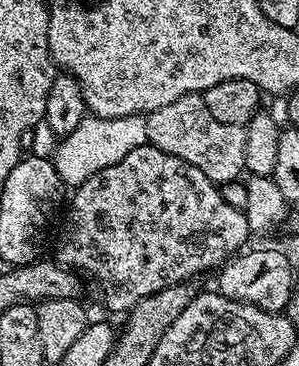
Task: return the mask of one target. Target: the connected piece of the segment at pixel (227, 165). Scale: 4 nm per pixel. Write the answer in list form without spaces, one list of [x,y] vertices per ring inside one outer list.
[[[195,93],[180,97],[178,101],[172,101],[172,105],[164,105],[162,109],[156,109],[145,116],[146,142],[151,147],[160,149],[163,155],[175,155],[188,165],[196,165],[200,173],[204,173],[213,183],[233,183],[239,178],[238,174],[246,171],[244,161],[244,141],[246,140],[245,126],[237,127],[216,121],[212,113],[208,113],[208,105],[204,105],[201,94]]]

